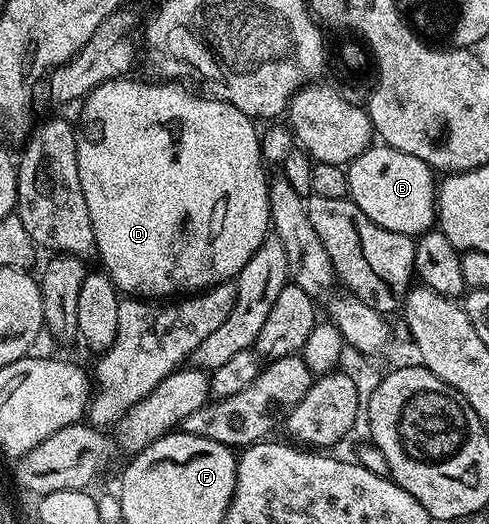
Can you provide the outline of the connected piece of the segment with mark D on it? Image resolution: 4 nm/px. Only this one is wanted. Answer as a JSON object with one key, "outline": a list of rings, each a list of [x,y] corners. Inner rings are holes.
{"outline":[[[133,77],[113,78],[100,84],[87,94],[81,103],[82,115],[76,118],[76,160],[80,188],[84,188],[84,200],[88,200],[88,216],[92,220],[96,258],[102,261],[101,269],[109,274],[114,285],[126,296],[137,296],[147,300],[166,300],[171,296],[189,296],[195,292],[209,290],[221,282],[237,278],[253,253],[271,233],[269,208],[269,185],[261,150],[259,127],[255,119],[249,118],[240,108],[207,96],[193,94],[174,82],[133,82]]]}

